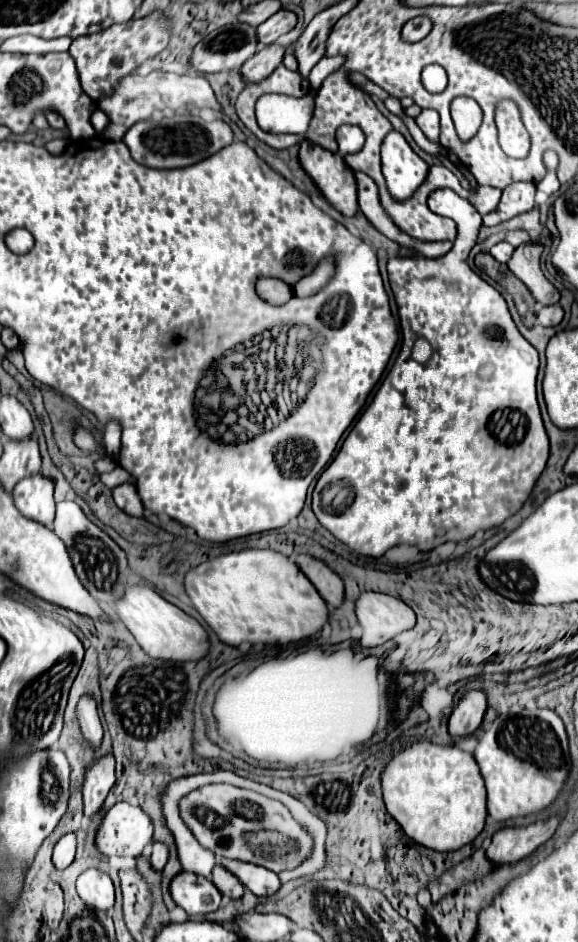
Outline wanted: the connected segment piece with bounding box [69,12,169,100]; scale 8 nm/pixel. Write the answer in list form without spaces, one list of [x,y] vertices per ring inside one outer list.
[[[155,12],[143,20],[111,26],[111,30],[103,30],[99,34],[79,36],[77,40],[73,40],[69,54],[73,56],[77,64],[83,90],[93,100],[99,100],[101,96],[111,94],[119,78],[131,74],[147,58],[153,58],[155,54],[159,54],[167,46],[167,42],[169,42],[169,24],[161,12]]]

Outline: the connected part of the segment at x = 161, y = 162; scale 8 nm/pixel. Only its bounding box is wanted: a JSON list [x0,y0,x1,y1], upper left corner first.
[123,116,233,168]

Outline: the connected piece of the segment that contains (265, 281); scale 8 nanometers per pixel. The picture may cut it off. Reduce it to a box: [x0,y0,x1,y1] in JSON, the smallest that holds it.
[255,278,293,306]

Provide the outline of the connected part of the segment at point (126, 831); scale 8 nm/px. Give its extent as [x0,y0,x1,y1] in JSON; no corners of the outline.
[95,802,151,856]

